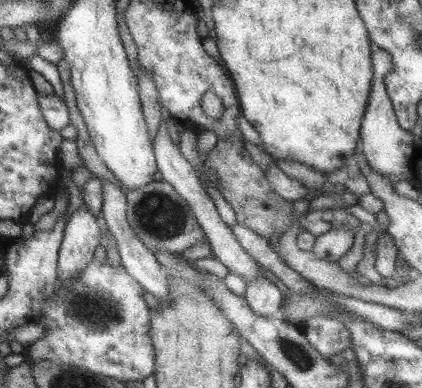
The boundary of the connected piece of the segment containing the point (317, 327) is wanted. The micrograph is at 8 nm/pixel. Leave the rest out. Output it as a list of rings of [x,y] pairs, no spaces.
[[[308,317],[302,329],[307,341],[310,341],[326,360],[352,347],[352,333],[339,319]]]

